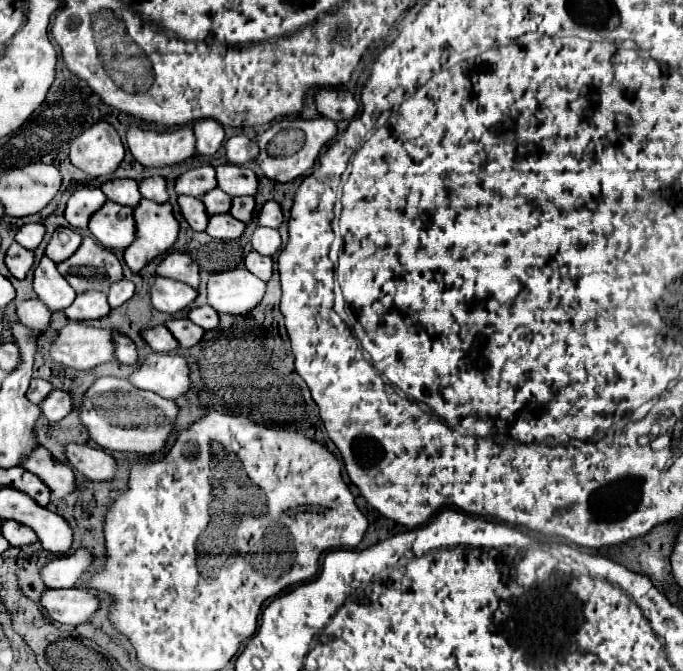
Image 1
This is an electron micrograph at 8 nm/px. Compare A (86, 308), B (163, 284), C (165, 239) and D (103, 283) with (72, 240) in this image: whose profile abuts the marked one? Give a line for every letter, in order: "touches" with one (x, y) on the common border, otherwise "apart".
A: apart
B: apart
C: apart
D: touches (73, 252)

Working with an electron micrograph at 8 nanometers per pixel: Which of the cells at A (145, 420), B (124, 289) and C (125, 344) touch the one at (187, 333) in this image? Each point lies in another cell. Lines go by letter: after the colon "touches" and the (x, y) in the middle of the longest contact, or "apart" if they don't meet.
A: apart
B: apart
C: apart

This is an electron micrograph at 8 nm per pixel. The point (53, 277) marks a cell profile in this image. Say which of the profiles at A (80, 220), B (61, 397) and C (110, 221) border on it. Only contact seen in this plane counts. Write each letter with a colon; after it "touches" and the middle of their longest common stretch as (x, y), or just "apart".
A: apart
B: apart
C: apart

